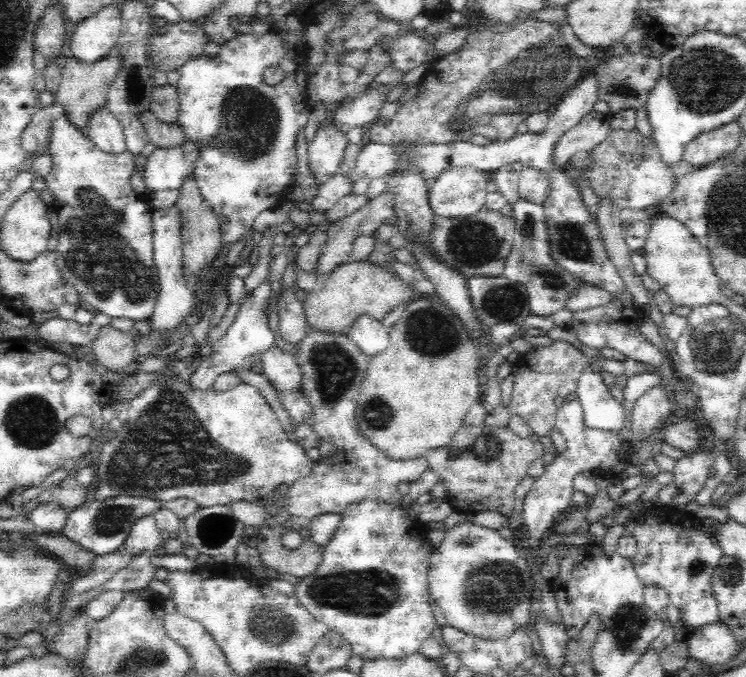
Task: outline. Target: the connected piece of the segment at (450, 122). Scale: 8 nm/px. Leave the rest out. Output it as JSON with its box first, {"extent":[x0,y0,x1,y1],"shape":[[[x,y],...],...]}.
{"extent":[366,18,582,145],"shape":[[[524,18],[515,25],[512,30],[508,30],[508,32],[492,32],[492,30],[486,29],[480,30],[480,32],[474,32],[471,36],[466,38],[466,44],[464,44],[458,52],[454,52],[454,54],[450,54],[450,56],[446,56],[446,58],[434,59],[431,64],[427,65],[424,78],[421,82],[420,91],[416,98],[412,99],[410,102],[401,104],[390,120],[382,122],[377,121],[368,126],[366,140],[386,145],[403,145],[404,143],[437,145],[456,141],[467,141],[468,138],[474,136],[474,134],[482,134],[494,141],[508,140],[516,134],[516,127],[520,122],[524,122],[531,114],[536,114],[536,112],[540,111],[548,111],[554,108],[554,106],[566,96],[566,93],[572,90],[581,81],[582,68],[578,63],[578,59],[579,57],[572,51],[572,48],[565,43],[564,38],[560,35],[560,32],[558,32],[556,24],[550,22]]]}

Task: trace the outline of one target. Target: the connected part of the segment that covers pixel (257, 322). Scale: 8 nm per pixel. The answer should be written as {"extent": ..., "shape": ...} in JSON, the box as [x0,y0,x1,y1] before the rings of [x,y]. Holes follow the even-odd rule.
{"extent":[188,281,276,390],"shape":[[[268,281],[258,286],[250,296],[242,299],[240,310],[234,323],[229,327],[226,335],[213,344],[213,352],[210,357],[204,358],[202,364],[188,378],[188,388],[194,390],[209,390],[214,379],[222,373],[234,372],[246,365],[247,356],[256,351],[268,350],[268,347],[276,343],[274,330],[270,328],[268,316],[264,306],[268,304],[270,296],[270,285]],[[241,366],[241,367],[240,367]]]}

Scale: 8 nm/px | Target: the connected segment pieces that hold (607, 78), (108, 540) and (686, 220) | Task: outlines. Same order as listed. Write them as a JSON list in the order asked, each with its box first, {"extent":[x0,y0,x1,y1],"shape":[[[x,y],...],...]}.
[{"extent":[594,52,661,137],"shape":[[[628,52],[616,57],[605,57],[594,71],[598,73],[598,77],[600,77],[598,98],[606,101],[611,111],[619,111],[623,108],[635,108],[636,118],[634,126],[640,130],[644,136],[652,137],[652,127],[649,122],[645,104],[660,78],[661,60],[653,57],[653,55],[644,55],[642,52]]]},{"extent":[63,496,160,557],"shape":[[[111,496],[105,499],[91,498],[86,504],[71,510],[63,526],[63,534],[82,548],[99,557],[116,552],[125,544],[134,521],[146,513],[160,508],[155,500],[142,497]]]},{"extent":[662,160,726,247],"shape":[[[720,160],[720,162],[716,162],[716,164],[710,164],[701,168],[696,168],[695,171],[690,172],[679,180],[679,186],[676,188],[676,191],[673,194],[670,194],[668,198],[666,198],[662,202],[662,211],[665,215],[678,220],[684,224],[688,233],[692,234],[700,246],[705,247],[707,245],[706,236],[708,236],[708,230],[704,228],[706,226],[706,202],[708,202],[708,196],[710,196],[710,190],[712,188],[716,188],[716,180],[720,180],[720,172],[723,172],[722,168],[726,166],[726,160]]]}]

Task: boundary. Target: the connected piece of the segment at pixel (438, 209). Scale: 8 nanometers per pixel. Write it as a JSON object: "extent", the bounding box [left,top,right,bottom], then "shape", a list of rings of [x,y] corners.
{"extent":[428,165,489,218],"shape":[[[472,165],[451,166],[440,171],[437,178],[430,182],[428,207],[435,216],[444,218],[466,218],[485,207],[489,178],[480,167]]]}

